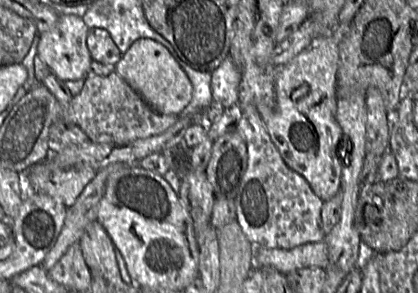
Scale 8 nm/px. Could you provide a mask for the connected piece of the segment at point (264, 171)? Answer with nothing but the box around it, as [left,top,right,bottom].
[235,106,326,249]

